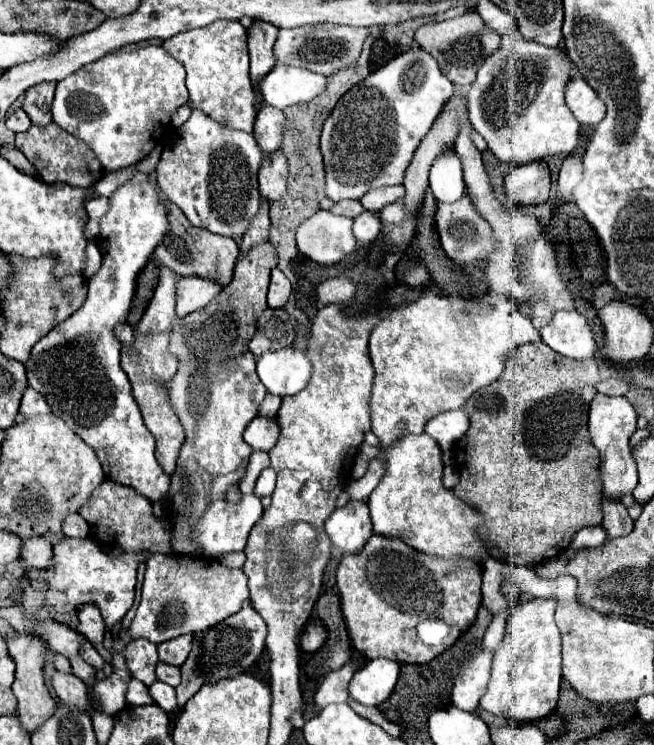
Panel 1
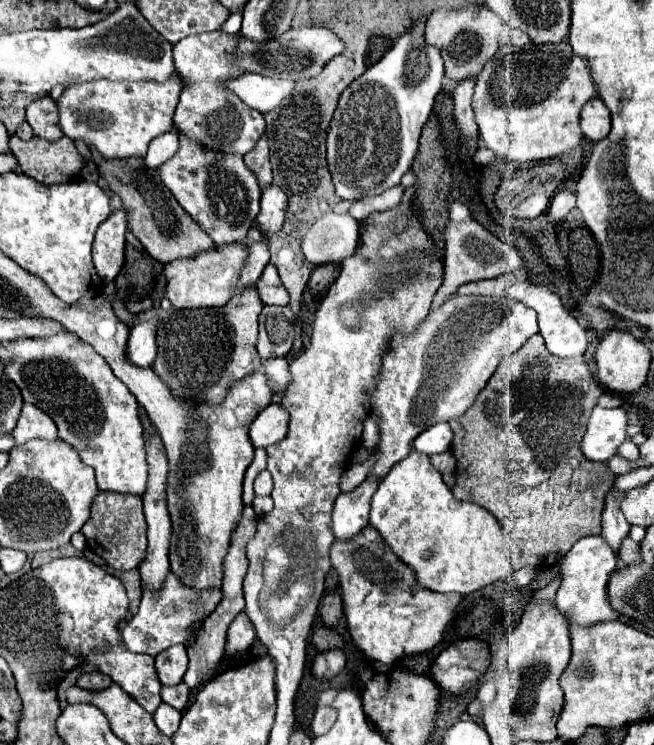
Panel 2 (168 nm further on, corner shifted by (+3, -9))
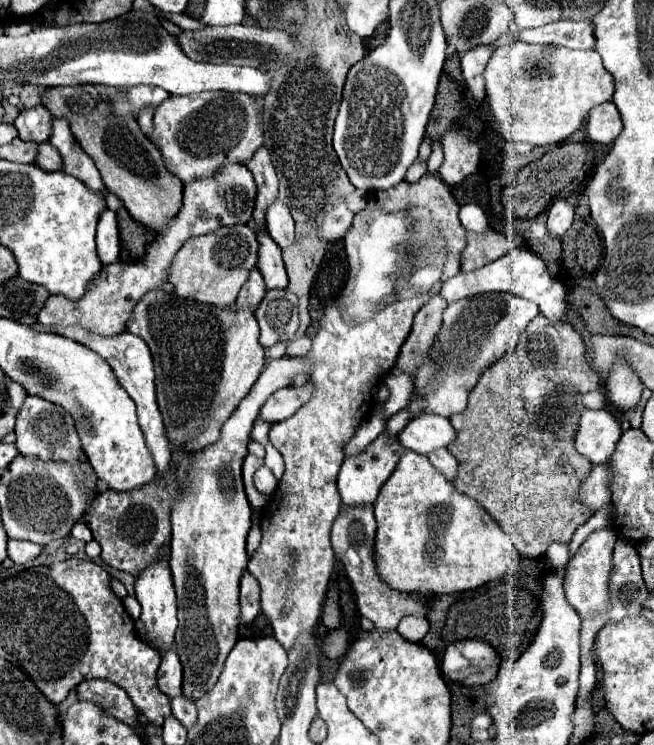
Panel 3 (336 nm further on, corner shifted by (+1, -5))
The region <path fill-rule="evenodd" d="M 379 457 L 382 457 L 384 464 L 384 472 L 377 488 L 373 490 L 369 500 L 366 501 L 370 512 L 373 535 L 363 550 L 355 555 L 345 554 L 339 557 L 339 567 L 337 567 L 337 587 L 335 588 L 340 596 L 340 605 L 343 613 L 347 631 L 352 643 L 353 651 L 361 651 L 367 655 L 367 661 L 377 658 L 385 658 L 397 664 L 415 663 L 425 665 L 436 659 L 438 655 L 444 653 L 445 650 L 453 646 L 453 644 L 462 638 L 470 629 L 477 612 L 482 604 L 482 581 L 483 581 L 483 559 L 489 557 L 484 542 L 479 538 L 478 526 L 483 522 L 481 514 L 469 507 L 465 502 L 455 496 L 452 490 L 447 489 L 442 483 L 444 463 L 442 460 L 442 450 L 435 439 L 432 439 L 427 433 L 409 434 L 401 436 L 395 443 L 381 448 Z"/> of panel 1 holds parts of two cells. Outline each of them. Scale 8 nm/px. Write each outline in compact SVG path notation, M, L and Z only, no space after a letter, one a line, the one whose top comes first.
M427 433L409 434L381 448L380 452L384 472L366 501L374 534L401 539L416 551L442 558L470 558L481 562L489 557L478 534L478 526L483 522L481 514L442 483L442 450L435 439Z
M373 534L363 550L355 555L345 554L344 557L339 557L341 561L339 567L337 567L337 587L335 588L340 596L340 605L343 613L344 621L347 626L347 631L350 637L350 643L352 643L353 651L361 651L367 655L367 661L375 660L377 658L385 658L397 664L415 663L419 665L425 665L436 659L438 655L444 653L445 650L453 646L453 644L462 638L462 634L465 634L470 629L475 618L477 618L477 612L481 608L482 604L482 581L483 581L483 568L482 563L477 562L474 559L447 559L438 555L429 555L416 551L413 547L405 544L401 539L393 538L391 536L382 536Z

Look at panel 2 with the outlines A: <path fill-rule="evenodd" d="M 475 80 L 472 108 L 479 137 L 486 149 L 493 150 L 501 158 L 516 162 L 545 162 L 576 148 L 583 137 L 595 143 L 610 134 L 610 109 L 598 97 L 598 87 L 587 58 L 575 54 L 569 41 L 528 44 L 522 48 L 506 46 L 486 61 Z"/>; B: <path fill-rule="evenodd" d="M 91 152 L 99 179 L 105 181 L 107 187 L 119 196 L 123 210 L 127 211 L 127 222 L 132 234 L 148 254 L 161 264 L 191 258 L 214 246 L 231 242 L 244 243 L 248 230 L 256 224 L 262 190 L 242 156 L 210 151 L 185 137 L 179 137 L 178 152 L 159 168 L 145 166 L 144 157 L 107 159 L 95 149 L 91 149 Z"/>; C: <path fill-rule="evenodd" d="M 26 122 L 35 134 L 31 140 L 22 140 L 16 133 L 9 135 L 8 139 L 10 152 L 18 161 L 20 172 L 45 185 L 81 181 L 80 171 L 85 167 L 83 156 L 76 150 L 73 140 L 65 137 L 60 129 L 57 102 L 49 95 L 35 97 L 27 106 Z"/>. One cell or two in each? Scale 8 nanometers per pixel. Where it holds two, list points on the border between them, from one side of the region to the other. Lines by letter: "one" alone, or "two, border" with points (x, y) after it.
A: two, border (597, 97), (590, 99), (580, 110), (579, 125), (583, 136)
B: two, border (158, 168), (162, 183), (215, 245)
C: two, border (35, 136), (38, 135), (51, 140), (64, 137)

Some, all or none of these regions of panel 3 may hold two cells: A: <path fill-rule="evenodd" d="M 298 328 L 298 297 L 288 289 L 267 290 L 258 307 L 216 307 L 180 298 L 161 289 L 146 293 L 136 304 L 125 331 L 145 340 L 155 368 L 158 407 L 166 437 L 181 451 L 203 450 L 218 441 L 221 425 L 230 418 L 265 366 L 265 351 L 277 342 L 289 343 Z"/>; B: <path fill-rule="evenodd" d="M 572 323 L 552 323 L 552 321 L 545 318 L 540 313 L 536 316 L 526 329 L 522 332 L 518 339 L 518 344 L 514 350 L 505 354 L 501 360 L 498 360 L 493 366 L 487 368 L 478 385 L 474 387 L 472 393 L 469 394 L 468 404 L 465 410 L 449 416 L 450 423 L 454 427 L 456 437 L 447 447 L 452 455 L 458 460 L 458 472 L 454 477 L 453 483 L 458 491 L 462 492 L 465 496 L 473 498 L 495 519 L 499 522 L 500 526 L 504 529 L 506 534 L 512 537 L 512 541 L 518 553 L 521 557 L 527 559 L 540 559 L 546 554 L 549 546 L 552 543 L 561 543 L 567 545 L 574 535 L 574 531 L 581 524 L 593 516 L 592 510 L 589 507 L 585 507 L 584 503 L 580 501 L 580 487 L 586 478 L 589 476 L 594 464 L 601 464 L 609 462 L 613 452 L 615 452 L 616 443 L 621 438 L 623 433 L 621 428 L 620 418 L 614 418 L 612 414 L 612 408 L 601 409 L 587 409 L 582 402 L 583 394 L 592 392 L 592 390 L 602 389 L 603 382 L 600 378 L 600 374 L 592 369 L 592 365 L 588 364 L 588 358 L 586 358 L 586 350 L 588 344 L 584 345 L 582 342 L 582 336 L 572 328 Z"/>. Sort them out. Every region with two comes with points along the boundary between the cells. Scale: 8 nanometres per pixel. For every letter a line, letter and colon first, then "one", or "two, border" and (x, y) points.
A: two, border (255, 309), (254, 316), (259, 327), (258, 340), (265, 350)
B: two, border (587, 409), (580, 414), (575, 431), (574, 447), (581, 455), (584, 455), (594, 463)

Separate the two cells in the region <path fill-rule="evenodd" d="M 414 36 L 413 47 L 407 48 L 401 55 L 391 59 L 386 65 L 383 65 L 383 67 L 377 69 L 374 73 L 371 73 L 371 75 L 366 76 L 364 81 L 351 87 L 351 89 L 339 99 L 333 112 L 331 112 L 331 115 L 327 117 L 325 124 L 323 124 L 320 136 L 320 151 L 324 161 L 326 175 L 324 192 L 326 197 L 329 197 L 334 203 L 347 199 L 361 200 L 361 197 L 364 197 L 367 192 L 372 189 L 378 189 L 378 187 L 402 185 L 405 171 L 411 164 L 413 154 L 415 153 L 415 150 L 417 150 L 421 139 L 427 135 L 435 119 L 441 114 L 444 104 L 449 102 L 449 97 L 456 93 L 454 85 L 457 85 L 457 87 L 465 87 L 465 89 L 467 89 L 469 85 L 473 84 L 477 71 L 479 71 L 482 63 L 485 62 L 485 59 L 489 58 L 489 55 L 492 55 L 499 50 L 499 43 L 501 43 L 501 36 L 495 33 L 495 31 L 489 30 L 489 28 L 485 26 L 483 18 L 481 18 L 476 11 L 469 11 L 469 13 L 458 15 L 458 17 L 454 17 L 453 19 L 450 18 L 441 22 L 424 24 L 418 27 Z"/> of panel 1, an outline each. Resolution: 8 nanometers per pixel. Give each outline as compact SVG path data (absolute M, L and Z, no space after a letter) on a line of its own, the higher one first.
M476 11L458 15L441 22L430 22L418 27L414 45L429 53L437 61L439 70L457 87L469 87L473 84L485 59L499 50L501 36L485 26L483 18Z
M416 45L407 48L407 50L402 52L401 55L391 59L391 61L389 61L386 65L383 65L383 67L377 69L377 71L371 73L371 75L366 76L364 81L361 81L358 85L351 87L351 89L349 89L349 91L347 91L347 93L339 99L339 102L335 106L333 112L331 112L331 115L329 115L327 120L325 120L325 124L323 124L321 131L320 151L324 161L324 170L326 175L324 185L326 197L329 197L331 201L334 201L334 203L347 199L361 200L361 197L364 197L365 194L372 189L378 189L378 187L384 186L402 185L405 171L411 164L413 154L415 153L415 150L417 150L421 139L427 135L435 119L437 119L437 117L441 114L444 104L449 102L449 97L453 96L455 93L453 83L451 83L451 81L443 75L441 70L439 70L439 66L437 61L435 61L435 58L429 55L429 53L422 51L421 48Z

